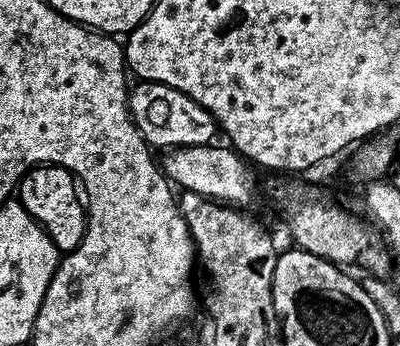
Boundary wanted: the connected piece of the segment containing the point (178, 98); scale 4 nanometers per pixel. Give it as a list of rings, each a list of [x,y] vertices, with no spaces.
[[[136,81],[128,93],[127,108],[131,112],[135,127],[152,148],[210,146],[216,141],[217,123],[214,116],[205,108],[201,108],[197,100],[185,96],[185,92],[177,88],[169,88],[160,82]]]

